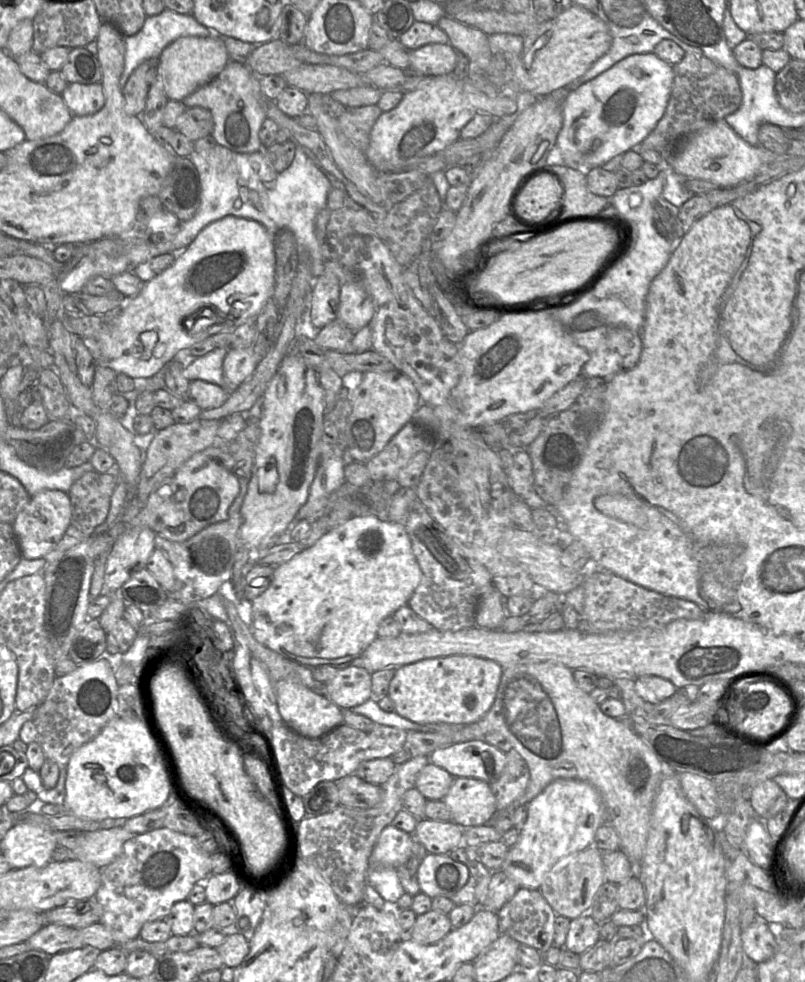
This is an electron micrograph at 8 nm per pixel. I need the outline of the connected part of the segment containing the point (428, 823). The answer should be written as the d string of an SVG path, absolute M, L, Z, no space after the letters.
M422 818L413 835L427 853L433 854L449 854L464 841L463 828L452 820Z

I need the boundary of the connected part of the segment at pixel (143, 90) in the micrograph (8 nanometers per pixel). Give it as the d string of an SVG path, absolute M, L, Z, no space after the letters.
M149 59L142 62L132 72L123 88L125 109L128 114L140 117L146 106L150 86L156 76L157 59Z

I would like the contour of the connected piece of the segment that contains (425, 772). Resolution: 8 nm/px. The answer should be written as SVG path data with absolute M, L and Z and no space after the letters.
M429 762L419 772L415 787L427 800L443 800L454 779L448 771Z

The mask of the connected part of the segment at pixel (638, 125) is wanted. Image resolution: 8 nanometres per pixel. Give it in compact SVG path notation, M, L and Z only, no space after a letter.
M653 52L634 54L571 91L562 102L563 125L551 164L589 171L631 151L664 115L672 86L673 65Z

